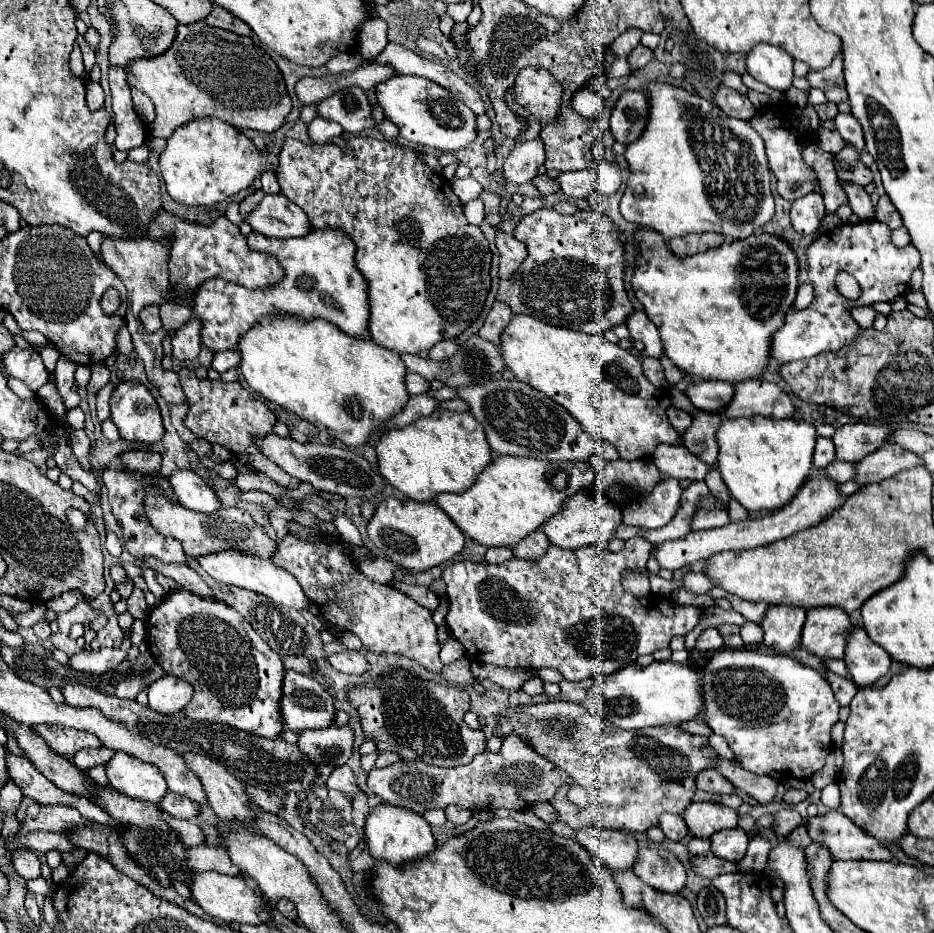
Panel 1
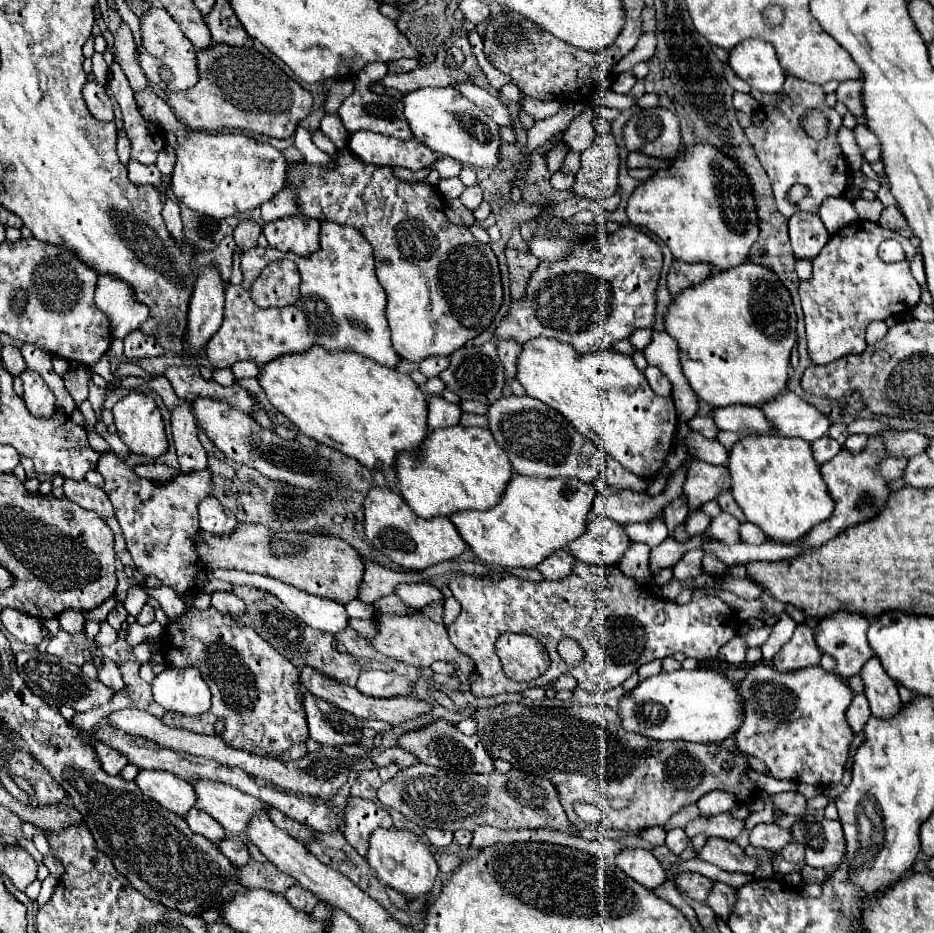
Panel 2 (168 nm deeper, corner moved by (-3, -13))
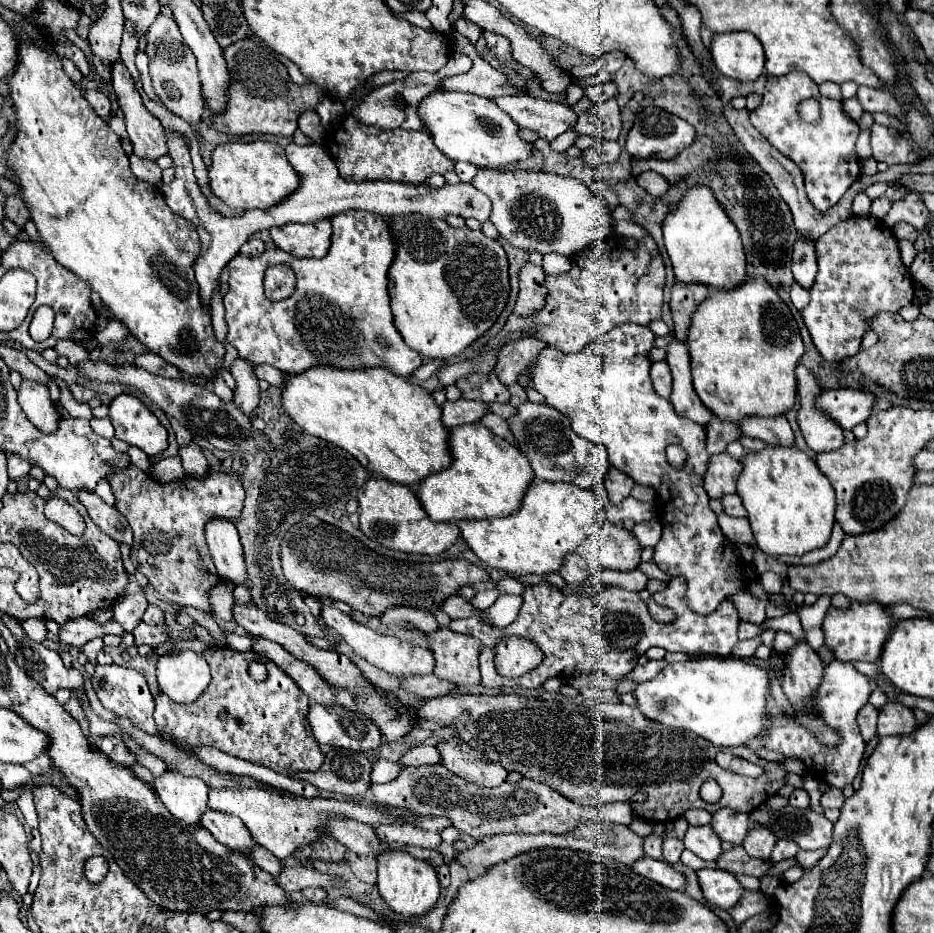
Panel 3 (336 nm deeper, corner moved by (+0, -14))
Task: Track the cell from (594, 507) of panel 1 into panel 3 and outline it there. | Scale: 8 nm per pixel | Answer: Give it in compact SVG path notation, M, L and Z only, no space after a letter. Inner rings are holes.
M605 522L601 530L589 536L577 550L593 568L635 570L641 562L641 546L637 538L619 524Z

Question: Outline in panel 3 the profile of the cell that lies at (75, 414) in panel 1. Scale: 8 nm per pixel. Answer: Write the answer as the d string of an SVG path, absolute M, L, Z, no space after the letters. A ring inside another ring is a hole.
M57 380L57 384L61 386L61 400L59 400L59 404L61 404L67 412L69 412L69 416L73 416L73 418L87 418L87 420L91 420L91 418L93 418L91 408L89 408L87 404L77 402L77 400L69 394L69 390L67 390L67 384L65 384L65 382Z

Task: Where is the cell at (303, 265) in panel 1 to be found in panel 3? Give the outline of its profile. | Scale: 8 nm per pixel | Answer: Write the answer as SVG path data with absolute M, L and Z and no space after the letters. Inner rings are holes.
M337 214L331 218L333 234L331 248L323 258L297 258L279 248L265 250L259 256L237 254L229 262L229 292L223 296L225 322L227 322L227 342L237 348L239 358L249 364L269 364L283 374L299 374L311 366L335 366L335 368L365 368L381 366L397 376L413 374L421 356L407 348L401 334L393 326L393 314L389 308L387 294L387 270L395 256L395 246L391 232L387 230L385 218L375 214ZM273 264L289 264L297 272L295 296L281 302L265 300L263 279L265 270Z

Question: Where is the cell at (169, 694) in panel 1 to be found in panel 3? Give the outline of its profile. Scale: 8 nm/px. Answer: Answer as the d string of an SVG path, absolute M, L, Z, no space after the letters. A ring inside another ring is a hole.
M183 650L159 658L157 682L161 692L173 702L193 704L211 682L211 674L203 654Z

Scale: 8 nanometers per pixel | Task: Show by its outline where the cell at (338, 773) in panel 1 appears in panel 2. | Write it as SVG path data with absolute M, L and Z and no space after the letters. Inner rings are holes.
M348 797L346 809L344 809L344 819L346 819L344 837L360 855L366 855L368 839L374 833L374 829L394 827L388 811L384 811L382 807L378 807L372 801L356 799L356 797Z

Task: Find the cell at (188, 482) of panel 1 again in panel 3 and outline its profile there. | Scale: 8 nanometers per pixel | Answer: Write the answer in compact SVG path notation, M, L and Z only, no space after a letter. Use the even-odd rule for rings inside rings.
M209 518L205 524L205 540L219 576L235 584L243 582L247 572L235 524L225 518Z

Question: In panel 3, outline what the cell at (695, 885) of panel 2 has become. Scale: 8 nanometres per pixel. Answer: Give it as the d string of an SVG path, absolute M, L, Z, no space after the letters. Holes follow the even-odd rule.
M697 870L697 880L705 900L721 910L731 908L743 894L741 884L723 870Z

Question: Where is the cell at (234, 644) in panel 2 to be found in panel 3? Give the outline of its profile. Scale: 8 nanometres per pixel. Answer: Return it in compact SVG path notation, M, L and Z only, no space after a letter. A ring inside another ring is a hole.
M209 648L203 656L213 678L197 702L177 704L162 692L155 699L153 717L161 734L169 734L189 746L215 746L225 754L269 766L287 776L295 776L303 770L317 770L323 764L323 752L311 734L311 726L307 726L309 698L279 666L275 666L275 662L267 660L271 682L257 684L251 682L247 674L247 664L259 658L257 652ZM221 710L227 710L227 722L217 718Z

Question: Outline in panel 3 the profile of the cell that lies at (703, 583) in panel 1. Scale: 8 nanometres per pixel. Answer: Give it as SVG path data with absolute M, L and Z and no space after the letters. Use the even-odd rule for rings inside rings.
M765 572L765 574L761 574L761 578L759 578L759 584L761 584L761 588L763 588L767 594L777 594L777 592L781 592L783 578L781 578L779 574Z

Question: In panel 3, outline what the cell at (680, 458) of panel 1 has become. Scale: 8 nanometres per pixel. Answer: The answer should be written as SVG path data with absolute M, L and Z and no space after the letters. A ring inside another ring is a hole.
M717 454L709 460L705 472L705 492L709 498L723 498L725 494L735 494L735 484L741 474L741 462L733 460L727 454Z

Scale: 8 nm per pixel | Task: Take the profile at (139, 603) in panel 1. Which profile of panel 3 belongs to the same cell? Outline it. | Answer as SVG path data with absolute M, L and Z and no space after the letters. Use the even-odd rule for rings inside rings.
M147 606L143 622L147 622L147 624L161 624L163 622L163 610L157 608L157 606Z

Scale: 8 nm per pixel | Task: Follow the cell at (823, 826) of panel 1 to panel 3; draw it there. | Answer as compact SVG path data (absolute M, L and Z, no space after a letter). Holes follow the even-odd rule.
M785 806L777 812L767 812L757 808L751 812L751 818L765 828L769 828L777 838L787 838L799 844L801 850L819 850L829 848L833 838L833 824L813 810L801 810Z

